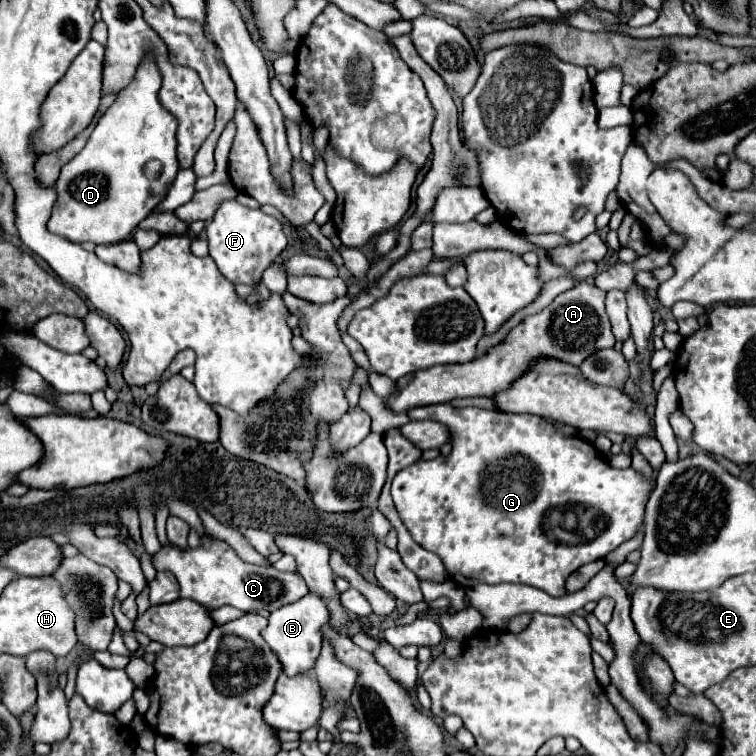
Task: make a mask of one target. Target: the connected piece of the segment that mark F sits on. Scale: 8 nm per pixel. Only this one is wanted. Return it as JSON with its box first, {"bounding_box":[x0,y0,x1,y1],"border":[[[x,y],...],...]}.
{"bounding_box":[207,201,287,285],"border":[[[223,201],[207,225],[207,243],[209,255],[217,263],[223,277],[231,283],[257,285],[263,277],[263,271],[273,265],[275,257],[285,249],[287,237],[283,231],[283,223],[271,215],[261,213],[259,209],[249,209],[239,205],[237,201]]]}

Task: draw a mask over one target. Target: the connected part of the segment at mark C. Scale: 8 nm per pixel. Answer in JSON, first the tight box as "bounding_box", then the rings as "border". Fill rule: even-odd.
{"bounding_box":[151,537,309,611],"border":[[[201,537],[201,545],[195,549],[181,549],[173,543],[167,543],[155,555],[151,555],[151,561],[157,571],[169,571],[175,575],[181,587],[181,597],[203,603],[207,609],[231,605],[241,611],[273,611],[287,603],[295,603],[297,599],[309,593],[299,573],[283,573],[275,567],[265,569],[249,565],[235,553],[235,549],[229,543],[213,537]]]}

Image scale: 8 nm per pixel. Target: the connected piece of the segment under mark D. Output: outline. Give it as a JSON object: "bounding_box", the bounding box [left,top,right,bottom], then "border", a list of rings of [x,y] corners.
{"bounding_box":[47,57,179,245],"border":[[[149,57],[139,65],[133,83],[125,89],[117,101],[105,111],[105,115],[95,125],[93,133],[87,139],[87,145],[79,155],[75,155],[63,169],[55,183],[57,201],[53,205],[51,219],[47,229],[55,235],[61,235],[73,243],[93,241],[95,245],[109,245],[129,239],[135,227],[153,211],[153,207],[167,195],[169,185],[173,183],[179,163],[177,163],[177,139],[175,129],[177,121],[165,111],[157,101],[157,91],[161,87],[161,73]]]}

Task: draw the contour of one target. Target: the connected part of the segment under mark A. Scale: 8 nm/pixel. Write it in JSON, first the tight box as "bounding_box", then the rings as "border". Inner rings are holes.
{"bounding_box":[385,281,615,413],"border":[[[587,281],[575,285],[573,289],[559,293],[553,303],[537,315],[525,317],[521,325],[517,325],[485,355],[479,355],[469,363],[437,365],[433,369],[403,377],[403,383],[399,383],[393,393],[385,397],[385,405],[393,413],[403,413],[429,403],[449,403],[457,397],[493,397],[497,391],[507,389],[537,357],[555,357],[579,367],[581,361],[593,351],[613,347],[615,343],[603,301],[605,291],[597,289],[595,285]]]}

